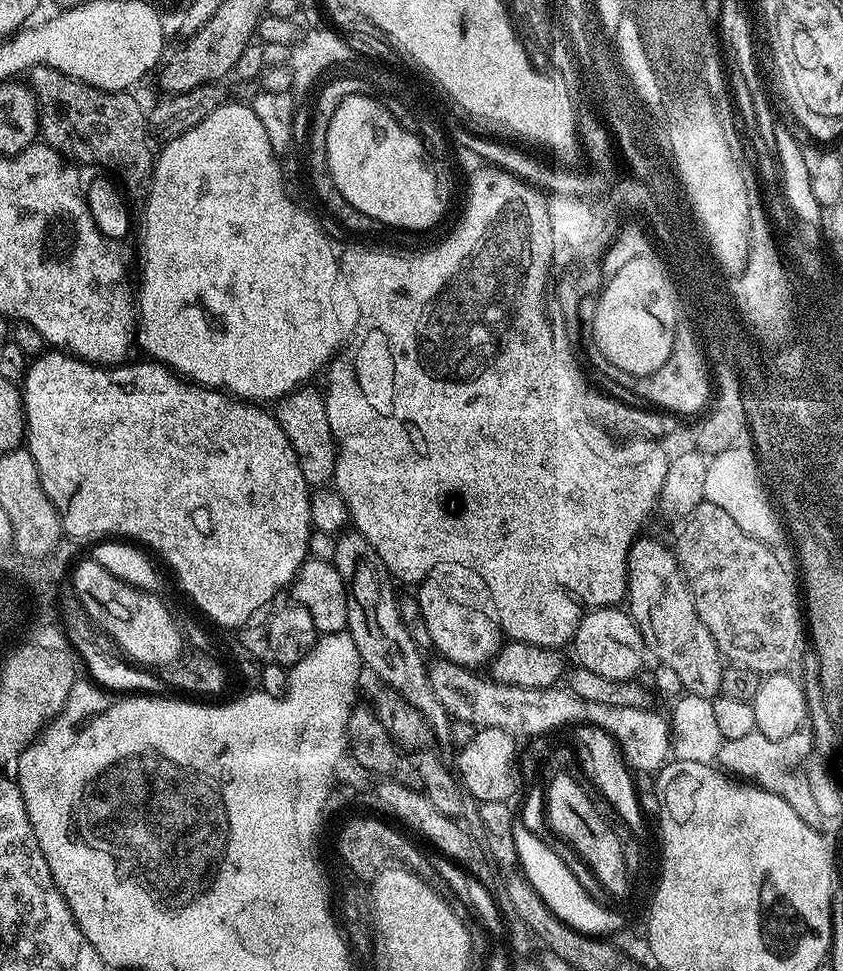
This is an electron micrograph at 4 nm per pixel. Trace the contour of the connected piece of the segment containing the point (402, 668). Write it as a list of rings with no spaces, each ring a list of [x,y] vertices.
[[[346,530],[336,539],[335,558],[333,564],[342,575],[344,585],[347,588],[347,631],[354,638],[355,646],[358,648],[361,663],[379,676],[391,691],[399,693],[404,700],[410,702],[425,719],[429,729],[433,730],[437,742],[444,748],[449,749],[452,745],[453,735],[450,734],[451,716],[438,702],[434,694],[433,686],[429,683],[428,669],[425,660],[418,650],[409,630],[400,621],[400,612],[396,602],[396,596],[392,588],[393,579],[388,575],[388,568],[378,557],[377,551],[369,544],[364,535],[355,530]]]

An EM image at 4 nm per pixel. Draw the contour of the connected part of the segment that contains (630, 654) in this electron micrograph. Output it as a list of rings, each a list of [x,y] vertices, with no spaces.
[[[623,607],[593,608],[585,611],[574,637],[579,667],[594,670],[602,678],[631,680],[639,677],[644,664],[646,645],[640,628]]]

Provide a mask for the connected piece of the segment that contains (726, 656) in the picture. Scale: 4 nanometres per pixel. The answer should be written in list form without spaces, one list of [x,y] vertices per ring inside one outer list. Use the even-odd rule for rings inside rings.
[[[703,502],[686,519],[684,533],[674,544],[680,570],[692,591],[692,601],[698,610],[698,618],[710,630],[721,657],[729,665],[745,668],[759,674],[785,671],[788,663],[800,648],[800,635],[805,635],[806,624],[802,619],[802,592],[795,575],[788,573],[781,553],[773,555],[765,551],[758,538],[750,538],[726,510]]]

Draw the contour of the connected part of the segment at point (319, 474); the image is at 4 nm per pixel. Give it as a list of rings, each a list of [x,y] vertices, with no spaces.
[[[301,386],[280,397],[274,408],[274,415],[290,446],[295,450],[296,457],[300,459],[306,482],[310,486],[324,486],[336,475],[336,441],[332,439],[330,422],[326,418],[323,395],[308,387],[312,386]]]

